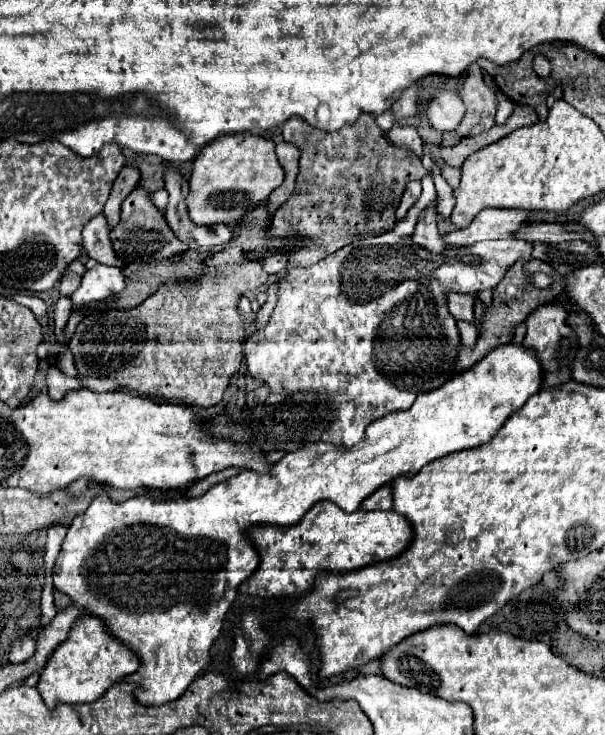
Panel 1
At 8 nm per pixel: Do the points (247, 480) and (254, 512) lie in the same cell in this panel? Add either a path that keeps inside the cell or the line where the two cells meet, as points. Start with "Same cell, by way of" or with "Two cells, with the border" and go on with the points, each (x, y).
Same cell, by way of (247, 496)

